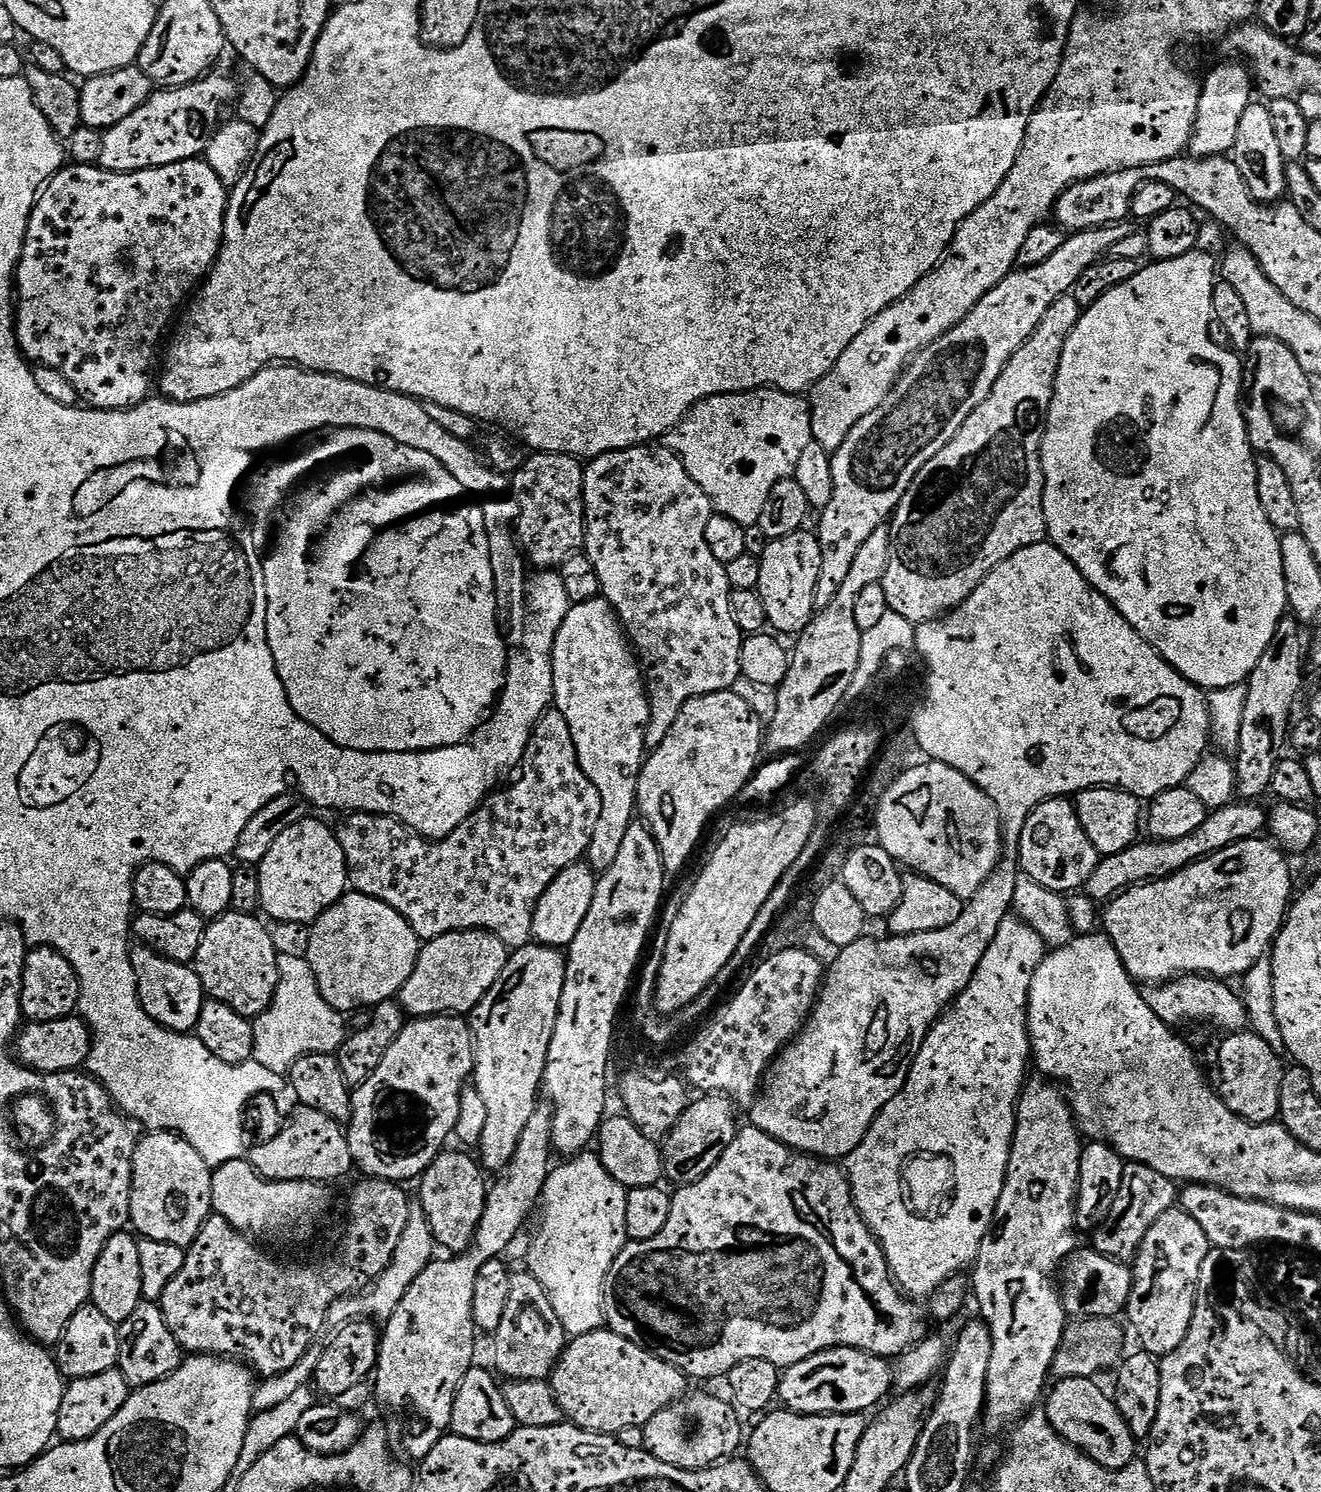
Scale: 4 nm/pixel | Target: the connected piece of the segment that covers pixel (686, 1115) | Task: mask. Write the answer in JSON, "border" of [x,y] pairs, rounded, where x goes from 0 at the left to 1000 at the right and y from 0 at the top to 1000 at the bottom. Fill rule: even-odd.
{"border":[[[533,733],[527,737],[522,739],[521,743],[516,747],[516,749],[513,749],[513,755],[510,755],[510,757],[507,757],[507,760],[503,762],[501,765],[503,787],[505,793],[509,793],[509,795],[528,792],[528,790],[531,790],[531,787],[534,787],[542,781],[544,776],[547,776],[550,768],[553,768],[553,765],[556,765],[559,758],[559,753],[557,753],[559,743],[550,735]]]}

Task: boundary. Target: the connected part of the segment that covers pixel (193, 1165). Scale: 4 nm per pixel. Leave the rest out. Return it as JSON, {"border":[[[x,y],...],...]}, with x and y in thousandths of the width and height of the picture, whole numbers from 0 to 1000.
{"border":[[[115,759],[114,760],[105,765],[101,773],[101,787],[100,788],[100,800],[98,800],[98,814],[100,814],[98,820],[101,824],[108,830],[116,831],[117,832],[132,832],[132,835],[142,837],[142,834],[147,832],[147,830],[150,830],[150,827],[153,824],[153,822],[157,819],[158,815],[161,814],[160,812],[160,786],[161,784],[158,783],[156,779],[153,779],[153,773],[150,773],[150,771],[147,771],[147,768],[139,761],[132,759]]]}

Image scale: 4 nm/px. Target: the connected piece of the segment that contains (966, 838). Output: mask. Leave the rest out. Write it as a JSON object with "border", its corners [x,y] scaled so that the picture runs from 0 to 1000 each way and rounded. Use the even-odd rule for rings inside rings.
{"border":[[[699,511],[694,515],[685,514],[681,518],[681,521],[677,524],[677,527],[674,527],[674,529],[671,529],[671,535],[668,535],[663,540],[663,546],[662,548],[662,558],[665,561],[666,568],[671,570],[671,572],[674,572],[678,576],[678,578],[685,582],[690,583],[691,585],[700,587],[702,590],[710,591],[710,594],[716,594],[716,597],[719,597],[722,599],[725,599],[728,602],[734,602],[743,594],[743,591],[746,591],[746,588],[749,588],[749,586],[754,582],[759,573],[759,556],[757,554],[757,546],[752,540],[752,538],[747,532],[740,527],[734,521],[731,521],[731,519],[728,519],[725,516],[722,516],[715,512],[708,511]]]}

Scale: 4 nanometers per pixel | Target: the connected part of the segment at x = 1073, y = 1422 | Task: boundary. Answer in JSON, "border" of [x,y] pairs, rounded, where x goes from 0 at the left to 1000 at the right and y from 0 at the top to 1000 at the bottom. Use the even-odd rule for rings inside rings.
{"border":[[[822,922],[799,925],[792,936],[793,952],[805,965],[810,966],[810,969],[821,973],[836,984],[846,987],[861,981],[861,966],[858,961],[855,961],[855,956],[852,956],[852,950],[849,950],[844,938],[840,934],[838,936],[830,927],[829,924]]]}

